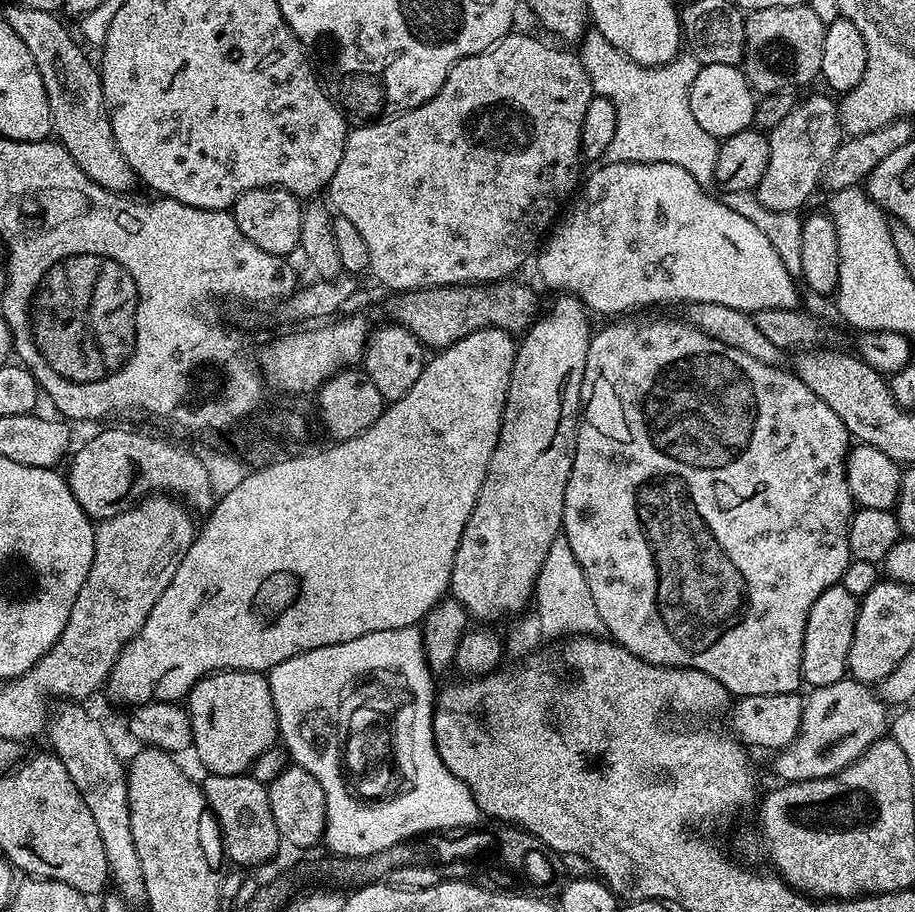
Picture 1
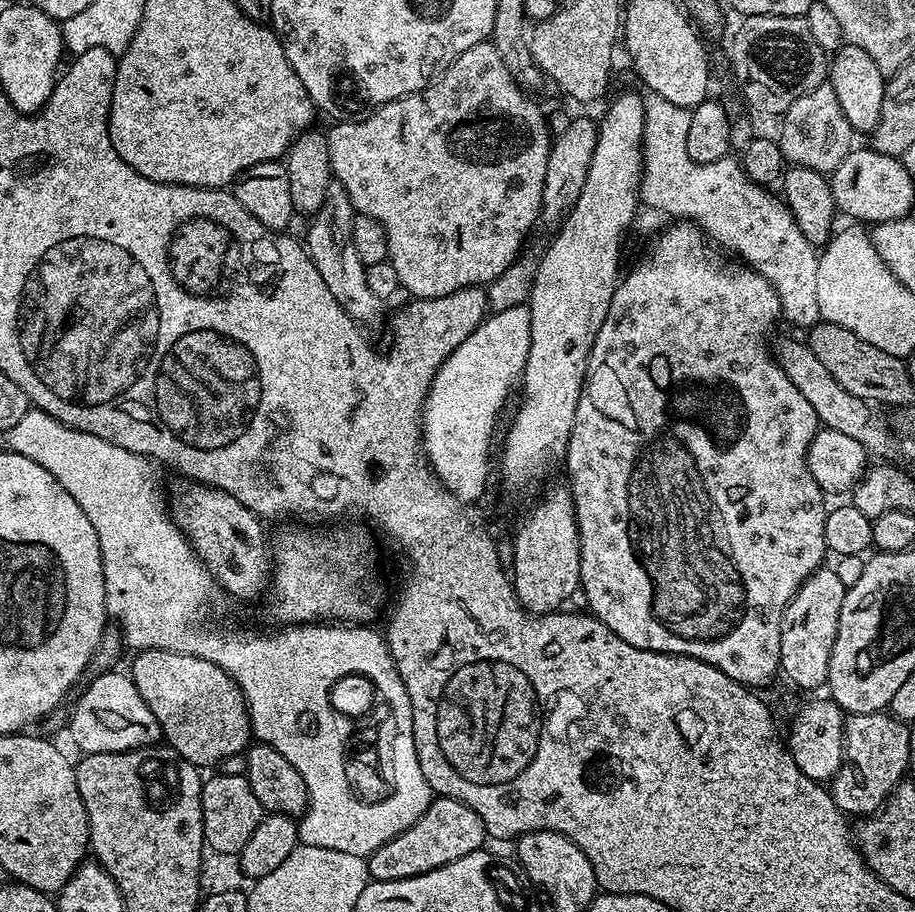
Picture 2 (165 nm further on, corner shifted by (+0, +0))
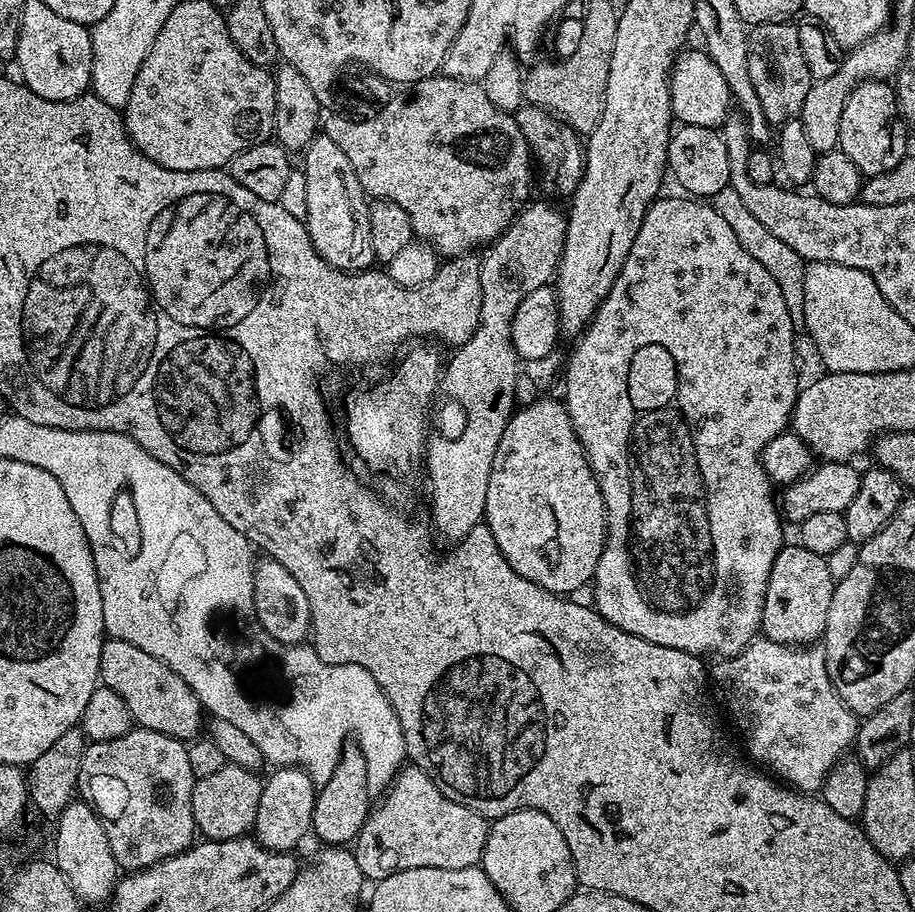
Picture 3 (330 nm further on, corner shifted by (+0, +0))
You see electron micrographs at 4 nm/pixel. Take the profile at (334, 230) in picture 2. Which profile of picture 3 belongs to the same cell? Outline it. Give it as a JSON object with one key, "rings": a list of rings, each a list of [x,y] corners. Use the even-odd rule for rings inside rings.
{"rings":[[[318,134],[302,153],[302,171],[306,180],[306,214],[304,226],[318,254],[330,266],[343,272],[366,272],[373,267],[376,255],[370,246],[369,197],[350,166],[350,158],[342,154],[334,138]]]}

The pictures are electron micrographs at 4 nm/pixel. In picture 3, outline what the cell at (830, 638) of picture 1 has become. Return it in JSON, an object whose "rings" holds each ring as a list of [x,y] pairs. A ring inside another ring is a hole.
{"rings":[[[798,542],[785,543],[774,558],[770,582],[766,582],[766,598],[760,619],[763,639],[793,646],[815,645],[826,630],[830,598],[835,589],[836,581],[832,579],[825,557],[806,550]]]}

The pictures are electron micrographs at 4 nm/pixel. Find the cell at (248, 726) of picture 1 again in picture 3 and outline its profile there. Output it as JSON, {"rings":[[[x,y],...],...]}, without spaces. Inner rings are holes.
{"rings":[[[105,639],[100,655],[99,683],[114,690],[114,694],[126,702],[133,721],[141,728],[173,736],[175,740],[191,742],[201,735],[205,727],[206,713],[190,686],[186,686],[186,682],[182,682],[182,678],[178,678],[170,666],[146,654],[146,650],[130,646],[130,642]]]}

